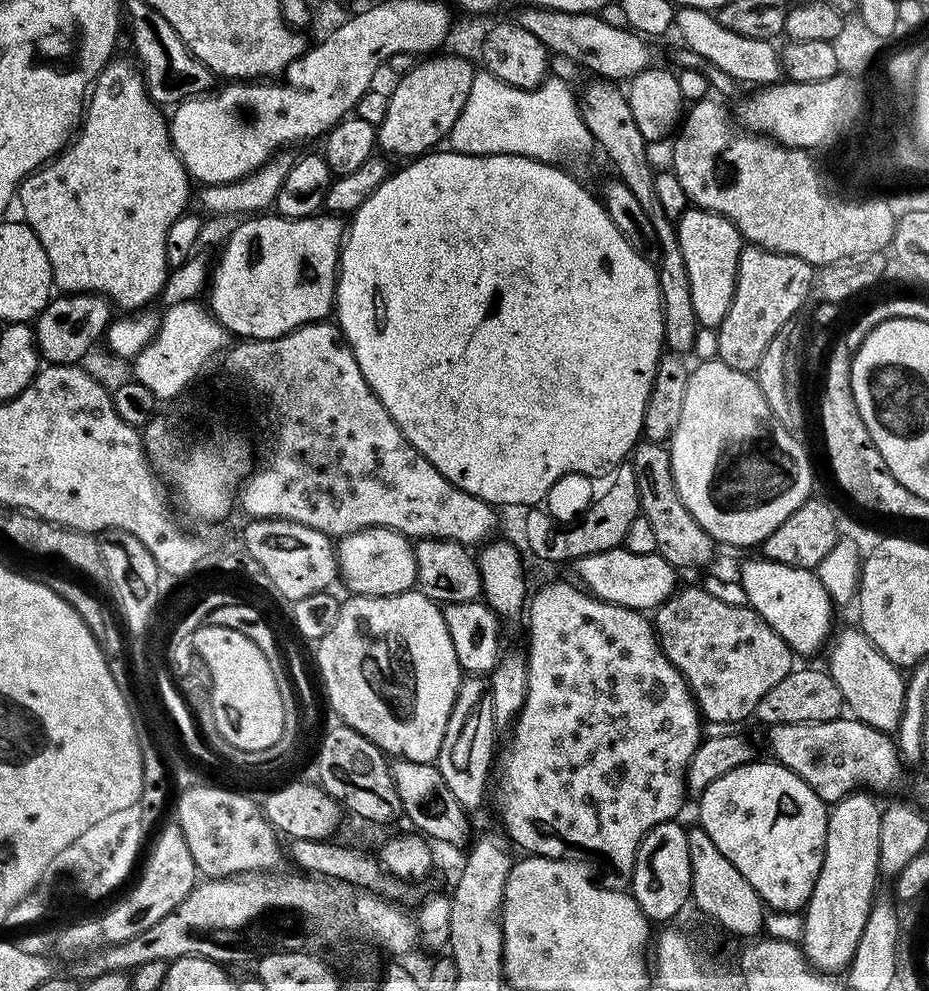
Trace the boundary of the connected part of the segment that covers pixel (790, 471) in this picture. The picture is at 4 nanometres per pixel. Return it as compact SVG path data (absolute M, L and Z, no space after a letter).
M719 358L704 360L689 371L678 430L674 430L670 441L672 485L686 510L694 514L698 526L702 526L717 545L733 544L736 548L763 545L764 539L774 534L774 530L813 495L808 452L780 420L783 419L770 410L764 389L755 375L734 370Z

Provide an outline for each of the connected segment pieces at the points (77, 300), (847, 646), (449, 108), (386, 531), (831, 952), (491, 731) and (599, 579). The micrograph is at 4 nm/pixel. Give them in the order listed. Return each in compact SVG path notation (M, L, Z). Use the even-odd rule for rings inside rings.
M74 292L71 294L56 294L49 300L40 315L34 321L34 331L36 333L36 348L40 351L41 357L48 364L75 364L79 365L80 360L96 343L105 339L108 325L114 319L113 305L108 297L95 292Z
M859 627L844 628L835 633L828 652L826 671L838 682L838 690L842 690L847 711L857 720L877 728L879 732L895 733L902 718L902 706L906 702L906 676L896 667Z
M436 54L413 63L411 70L395 81L396 89L388 96L388 109L376 130L379 151L384 151L385 157L408 156L404 158L419 158L433 151L462 114L476 73L473 61L451 54Z
M363 528L349 536L339 537L335 545L336 567L339 579L349 589L349 593L358 596L393 596L411 592L416 588L416 567L414 566L413 541L400 532L389 528Z
M853 794L837 799L835 803L831 805L828 814L828 829L826 830L826 846L824 847L824 861L822 862L822 870L818 874L818 882L814 886L812 896L808 900L808 906L806 911L803 913L804 916L804 940L802 939L802 951L809 961L819 971L825 974L836 974L839 970L847 969L848 965L852 963L852 955L854 950L858 946L858 938L862 938L862 930L866 926L866 918L870 914L872 905L874 903L874 897L877 895L876 892L876 880L878 881L878 869L880 863L878 862L878 834L880 833L880 814L882 811L881 805L876 805L872 800L873 797L868 794Z
M469 675L461 679L454 710L450 710L450 722L446 722L446 738L442 738L442 750L438 750L436 769L442 774L442 782L450 786L450 794L458 798L460 807L473 810L484 800L488 788L488 774L494 770L492 755L496 752L496 715L492 709L492 689L484 676Z
M623 546L614 550L602 550L602 554L590 554L575 561L575 579L593 596L618 606L633 608L645 614L666 603L677 591L678 569L657 551L650 554L630 554Z

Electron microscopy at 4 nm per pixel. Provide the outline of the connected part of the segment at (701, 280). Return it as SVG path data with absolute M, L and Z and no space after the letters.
M695 206L689 207L687 212L681 214L675 227L689 275L690 297L697 325L701 329L719 329L734 298L736 271L742 247L741 234L725 216Z

